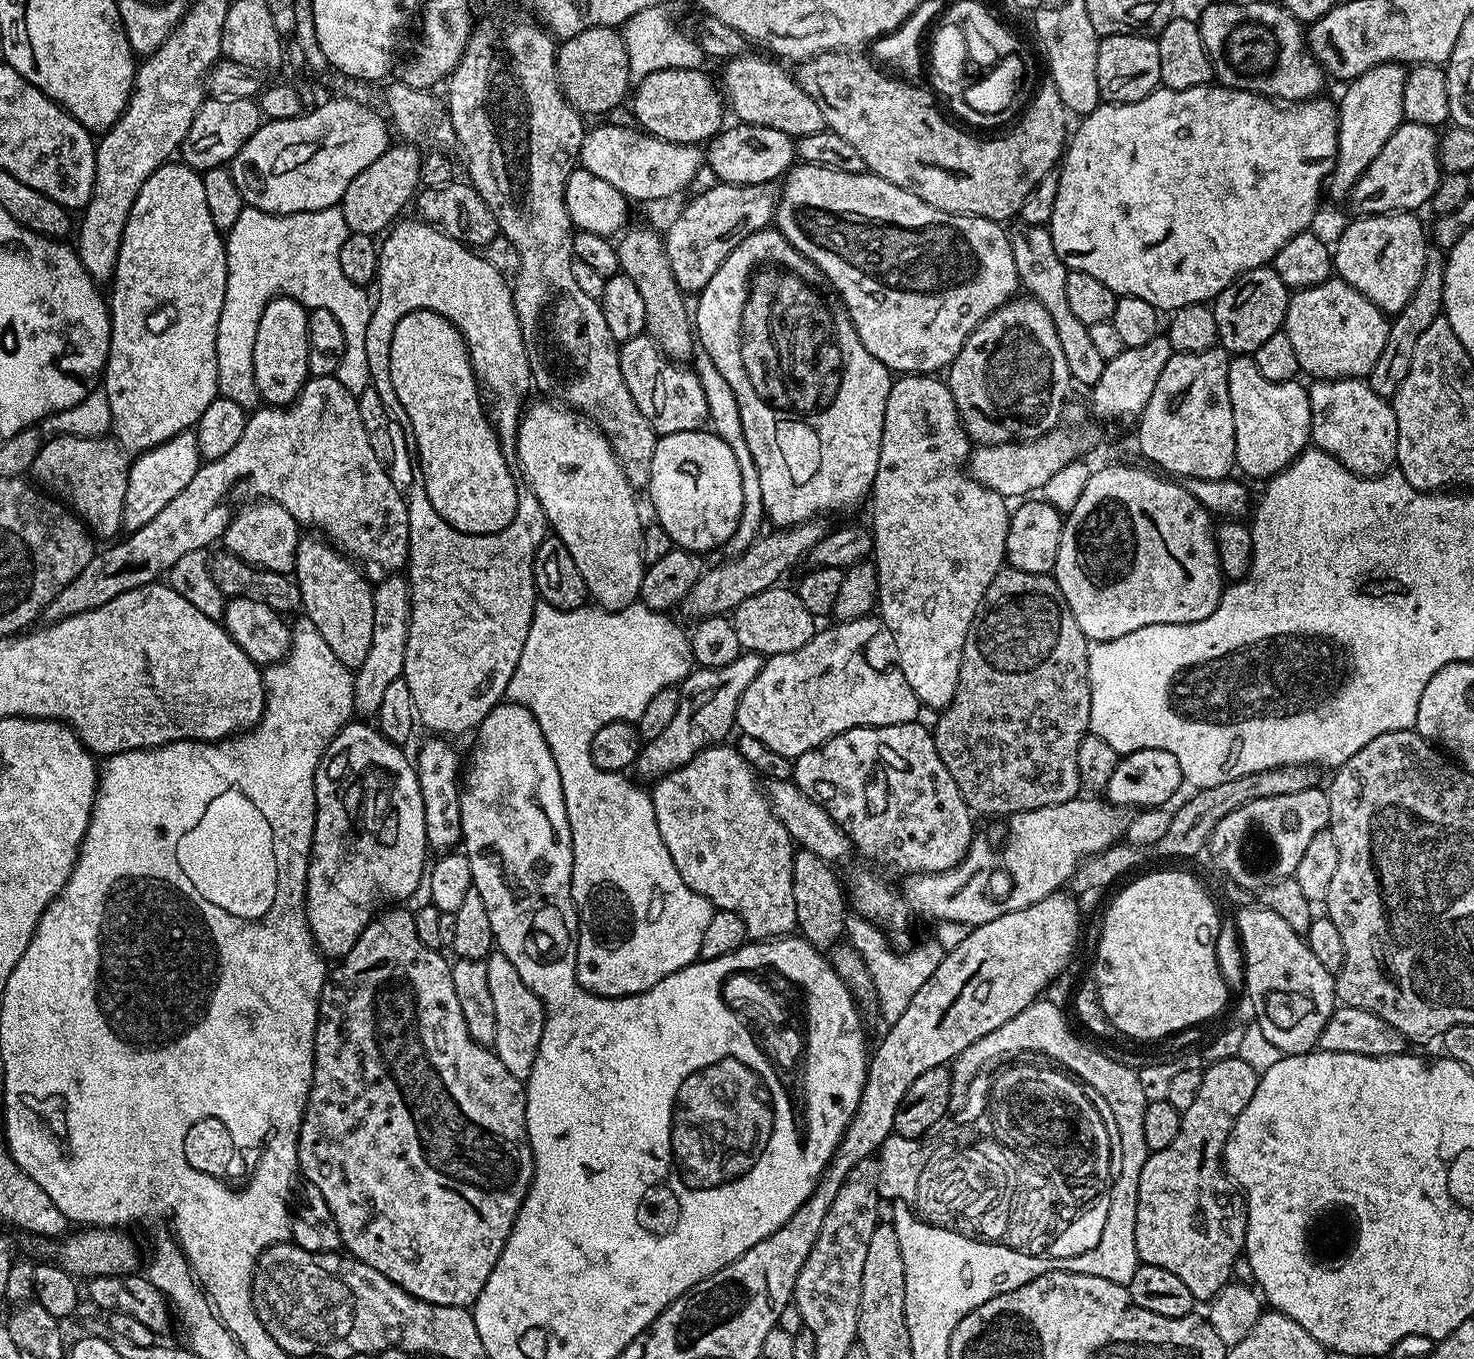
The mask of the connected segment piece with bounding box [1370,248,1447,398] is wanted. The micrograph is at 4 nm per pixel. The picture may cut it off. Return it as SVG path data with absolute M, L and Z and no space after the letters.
M1430 248L1427 252L1426 266L1423 267L1422 279L1415 287L1410 302L1403 310L1395 313L1390 324L1390 332L1386 346L1382 346L1382 354L1378 354L1378 362L1372 367L1370 383L1373 390L1385 398L1391 397L1400 388L1400 383L1410 370L1410 362L1414 362L1414 346L1416 337L1422 335L1426 326L1434 322L1442 314L1444 307L1445 268L1447 257L1441 250Z

